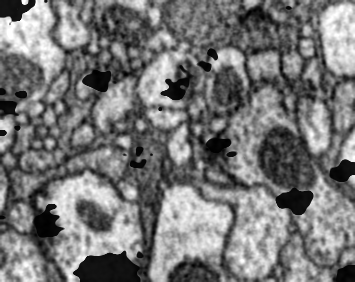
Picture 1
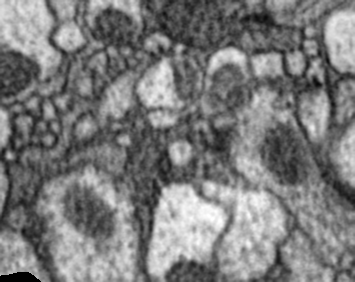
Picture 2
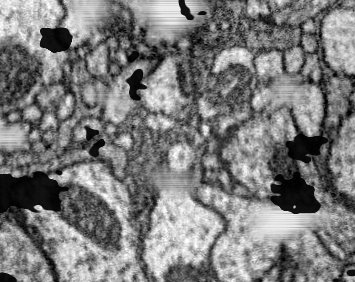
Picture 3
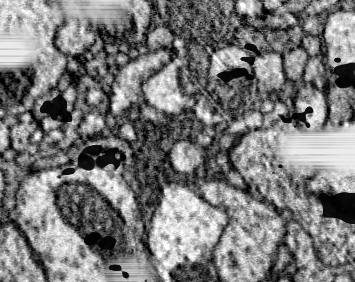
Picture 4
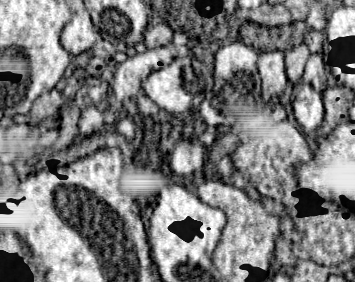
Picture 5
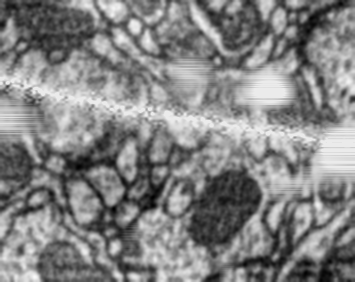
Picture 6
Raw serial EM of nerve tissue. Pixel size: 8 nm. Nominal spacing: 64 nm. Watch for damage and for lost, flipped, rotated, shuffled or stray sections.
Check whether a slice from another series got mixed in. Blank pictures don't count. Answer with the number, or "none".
6

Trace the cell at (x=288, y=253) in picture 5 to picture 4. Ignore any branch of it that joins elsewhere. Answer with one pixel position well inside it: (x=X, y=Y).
(x=284, y=259)

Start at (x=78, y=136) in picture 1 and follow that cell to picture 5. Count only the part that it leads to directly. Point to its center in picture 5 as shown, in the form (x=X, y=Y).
(x=91, y=119)

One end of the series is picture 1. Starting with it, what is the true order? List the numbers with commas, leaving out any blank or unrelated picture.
1, 2, 3, 4, 5

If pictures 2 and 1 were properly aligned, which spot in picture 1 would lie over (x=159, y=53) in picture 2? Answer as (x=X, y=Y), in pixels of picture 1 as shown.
(x=162, y=51)

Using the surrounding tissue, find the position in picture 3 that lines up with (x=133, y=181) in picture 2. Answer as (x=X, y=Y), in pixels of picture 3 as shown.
(x=133, y=183)

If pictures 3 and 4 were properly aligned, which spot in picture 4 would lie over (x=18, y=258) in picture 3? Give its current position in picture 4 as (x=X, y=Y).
(x=14, y=263)

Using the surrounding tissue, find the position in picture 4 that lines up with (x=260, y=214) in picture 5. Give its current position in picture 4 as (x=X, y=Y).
(x=261, y=215)

